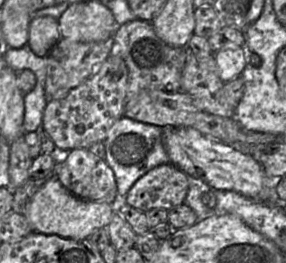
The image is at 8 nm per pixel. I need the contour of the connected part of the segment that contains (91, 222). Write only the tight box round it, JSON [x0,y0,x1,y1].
[24,176,116,239]

